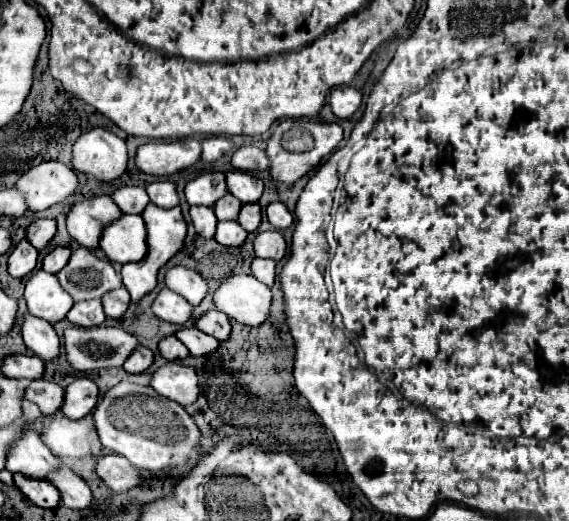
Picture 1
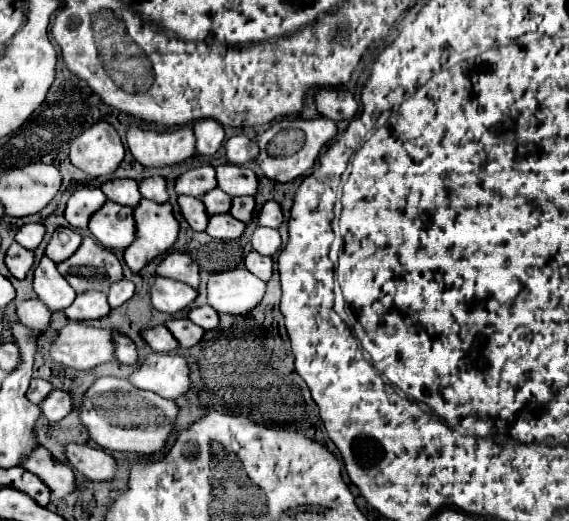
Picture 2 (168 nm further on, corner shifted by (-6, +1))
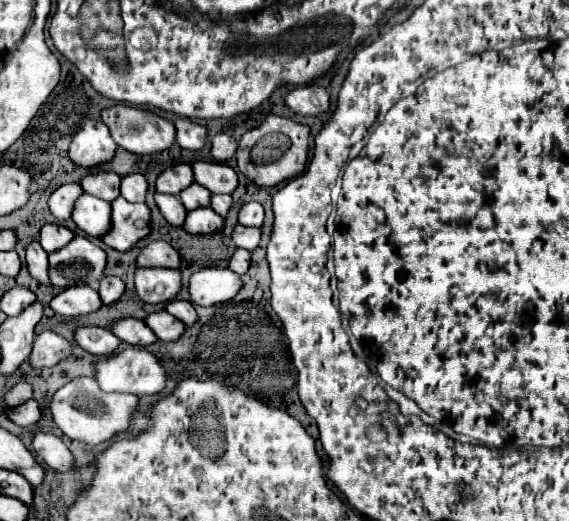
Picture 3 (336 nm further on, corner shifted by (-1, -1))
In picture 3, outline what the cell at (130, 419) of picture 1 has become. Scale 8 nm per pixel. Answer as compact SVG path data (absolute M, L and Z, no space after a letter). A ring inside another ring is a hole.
M78 377L58 389L52 397L50 411L54 423L66 437L84 441L88 445L100 445L130 429L130 421L134 417L134 411L138 409L138 397L128 393L102 393L102 389L98 389L98 383L90 379L92 377Z

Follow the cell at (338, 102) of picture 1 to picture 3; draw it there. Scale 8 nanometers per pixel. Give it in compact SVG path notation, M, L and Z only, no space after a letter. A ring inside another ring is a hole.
M306 85L286 95L286 105L300 115L318 117L330 111L330 93L320 85Z

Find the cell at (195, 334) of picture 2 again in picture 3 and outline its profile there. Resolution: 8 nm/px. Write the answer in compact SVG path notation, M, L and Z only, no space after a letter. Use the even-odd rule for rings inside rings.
M166 311L152 313L144 321L162 341L178 341L178 337L182 337L182 331L186 331L186 325Z

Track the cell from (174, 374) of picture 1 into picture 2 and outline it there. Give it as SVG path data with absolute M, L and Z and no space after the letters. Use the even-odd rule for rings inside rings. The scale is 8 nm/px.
M149 353L131 373L129 381L137 389L153 391L165 399L177 399L189 389L189 369L177 353Z

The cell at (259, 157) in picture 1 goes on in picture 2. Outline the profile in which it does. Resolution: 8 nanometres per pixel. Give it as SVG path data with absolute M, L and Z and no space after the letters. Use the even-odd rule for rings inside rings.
M235 135L225 141L225 157L233 165L243 165L257 155L257 143L245 135Z

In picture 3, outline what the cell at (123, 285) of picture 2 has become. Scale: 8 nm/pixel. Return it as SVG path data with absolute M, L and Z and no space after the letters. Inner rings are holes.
M104 277L100 281L98 293L100 293L100 299L106 305L110 305L110 303L114 303L114 301L118 301L122 297L122 293L124 293L124 281L118 279L118 277Z

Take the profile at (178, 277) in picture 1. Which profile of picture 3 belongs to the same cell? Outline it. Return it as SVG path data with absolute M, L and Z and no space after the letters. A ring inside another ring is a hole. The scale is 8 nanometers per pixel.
M154 241L146 245L138 259L138 267L164 267L164 269L180 269L180 255L166 241Z

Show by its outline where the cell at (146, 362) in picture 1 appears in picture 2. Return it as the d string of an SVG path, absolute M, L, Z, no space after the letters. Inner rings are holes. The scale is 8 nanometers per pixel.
M113 329L113 345L115 345L115 359L119 363L125 363L125 365L135 365L137 363L137 347L135 343L119 333L117 329Z

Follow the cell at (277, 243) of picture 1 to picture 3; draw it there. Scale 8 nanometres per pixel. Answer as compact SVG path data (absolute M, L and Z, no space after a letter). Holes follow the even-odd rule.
M236 225L236 229L232 231L232 239L238 247L246 249L246 251L254 251L260 243L260 229L256 227L244 227L244 225Z

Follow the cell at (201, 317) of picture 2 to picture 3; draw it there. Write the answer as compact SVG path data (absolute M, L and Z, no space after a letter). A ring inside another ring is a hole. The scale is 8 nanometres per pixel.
M176 299L176 301L168 303L166 311L168 311L170 315L174 315L176 319L184 321L186 325L192 325L192 321L198 319L198 313L196 313L196 309L194 309L194 305L192 305L190 301L180 301L180 299Z

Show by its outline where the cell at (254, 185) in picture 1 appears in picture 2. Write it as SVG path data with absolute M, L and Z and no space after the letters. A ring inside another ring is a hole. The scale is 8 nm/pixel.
M217 165L215 167L215 179L217 187L223 189L231 197L239 195L255 195L257 193L257 175L243 165Z

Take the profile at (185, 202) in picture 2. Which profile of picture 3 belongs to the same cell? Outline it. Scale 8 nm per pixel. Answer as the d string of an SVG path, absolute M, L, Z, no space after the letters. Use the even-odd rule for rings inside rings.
M156 193L156 205L160 207L162 215L166 217L166 221L170 225L182 225L184 217L186 217L186 207L182 205L182 201L176 197L176 195L162 195L162 193Z

